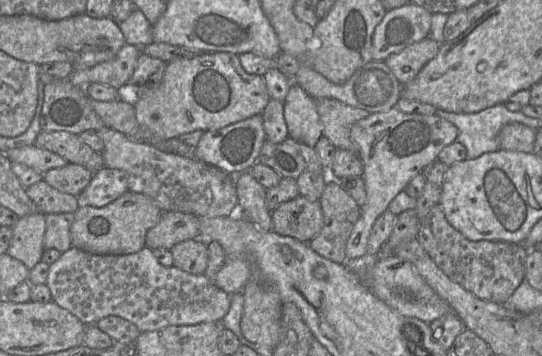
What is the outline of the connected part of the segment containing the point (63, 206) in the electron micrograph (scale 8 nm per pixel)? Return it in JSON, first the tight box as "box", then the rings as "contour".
{"box":[25,179,79,214],"contour":[[[43,179],[25,191],[44,214],[74,213],[79,208],[78,196],[61,192]]]}

